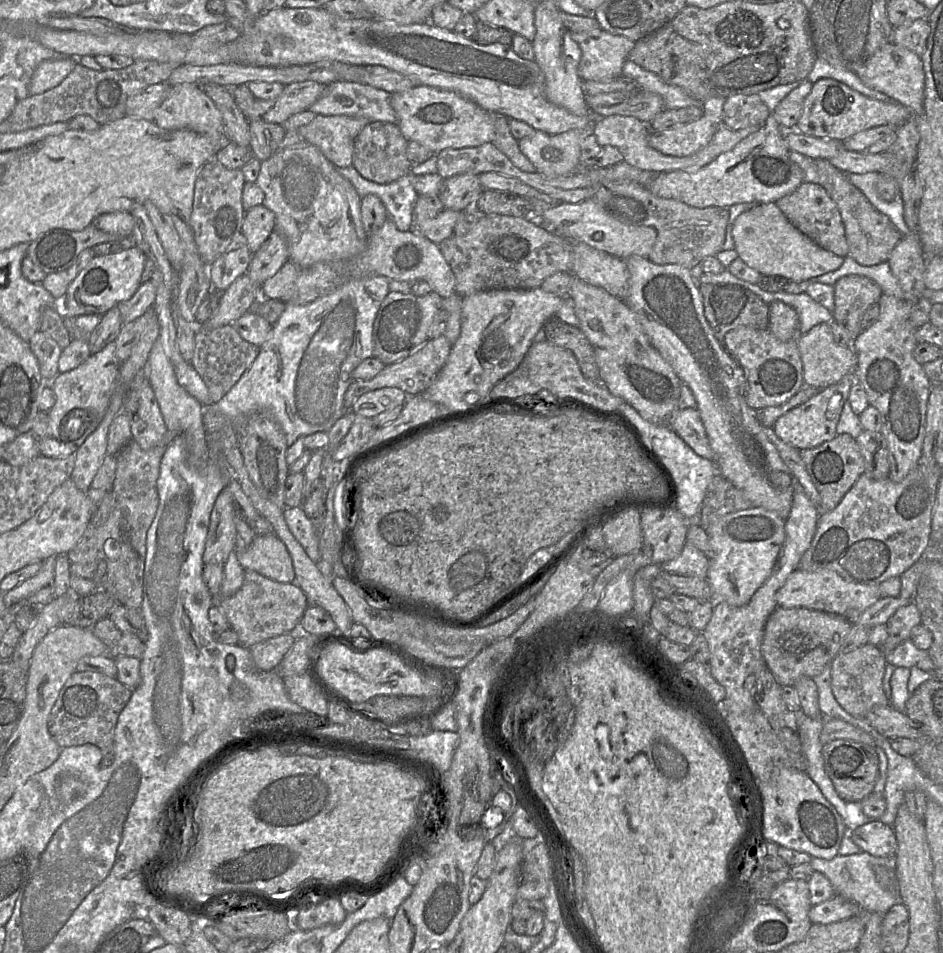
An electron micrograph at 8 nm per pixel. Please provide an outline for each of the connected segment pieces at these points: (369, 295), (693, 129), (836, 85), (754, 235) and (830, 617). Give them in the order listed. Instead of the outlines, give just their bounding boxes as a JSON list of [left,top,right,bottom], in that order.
[[206,276,390,447],[648,115,720,157],[796,78,912,141],[732,202,844,281],[762,607,852,686]]

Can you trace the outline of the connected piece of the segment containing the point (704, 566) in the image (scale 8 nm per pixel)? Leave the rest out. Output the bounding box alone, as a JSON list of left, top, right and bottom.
[661,542,710,579]

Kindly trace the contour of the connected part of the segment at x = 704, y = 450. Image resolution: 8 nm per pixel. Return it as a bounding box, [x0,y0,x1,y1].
[667,408,714,462]

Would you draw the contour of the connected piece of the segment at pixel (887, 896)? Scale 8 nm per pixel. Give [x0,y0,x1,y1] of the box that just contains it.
[810,852,901,915]

